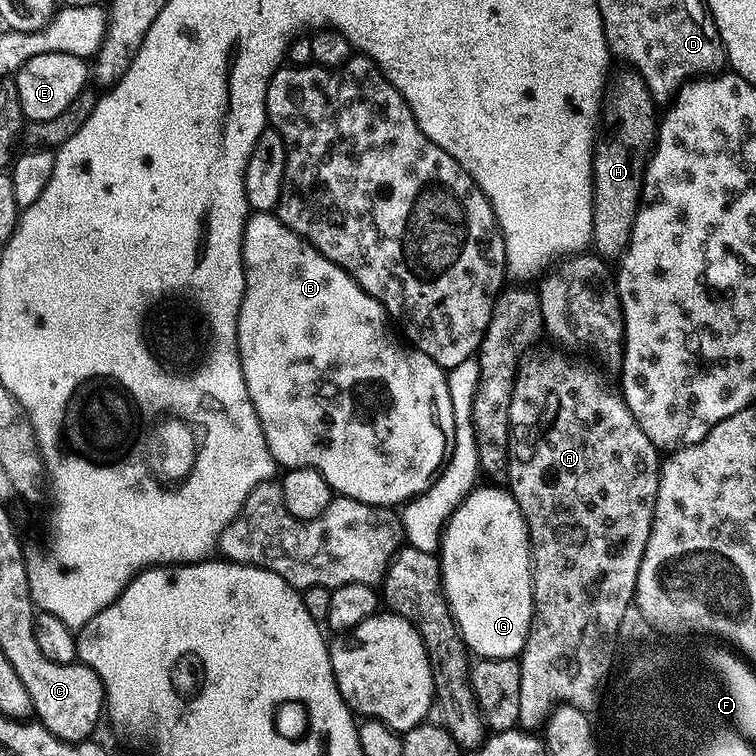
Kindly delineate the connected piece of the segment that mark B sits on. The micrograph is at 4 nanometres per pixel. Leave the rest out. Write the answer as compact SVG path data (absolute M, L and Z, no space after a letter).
M252 212L244 224L244 301L240 307L240 317L236 327L238 350L242 362L242 374L246 378L246 390L252 399L254 410L260 419L260 425L266 438L269 457L281 464L281 469L313 468L326 478L333 493L349 496L363 504L377 506L403 505L413 496L420 496L430 487L433 480L440 475L441 468L450 462L454 450L454 430L452 420L447 411L454 402L454 396L448 389L445 369L440 368L424 352L417 352L408 346L403 348L396 341L397 333L388 332L389 317L384 308L339 268L330 258L326 258L309 244L304 237L290 230L279 216L272 212Z

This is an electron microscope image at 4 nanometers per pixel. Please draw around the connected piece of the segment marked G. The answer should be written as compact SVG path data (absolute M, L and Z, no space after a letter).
M473 488L444 525L438 547L442 595L448 611L465 649L480 658L519 657L532 628L528 523L511 492L500 488Z

